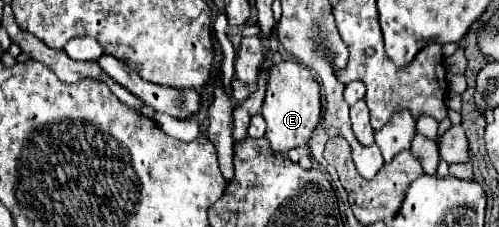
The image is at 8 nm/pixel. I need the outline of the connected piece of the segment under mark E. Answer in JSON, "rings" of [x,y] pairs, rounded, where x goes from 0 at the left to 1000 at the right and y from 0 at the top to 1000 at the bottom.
{"rings":[[[561,269],[537,322],[533,427],[525,463],[525,515],[533,524],[533,604],[541,648],[561,674],[617,639],[629,568],[645,524],[645,436],[641,374],[625,313],[593,269]]]}

